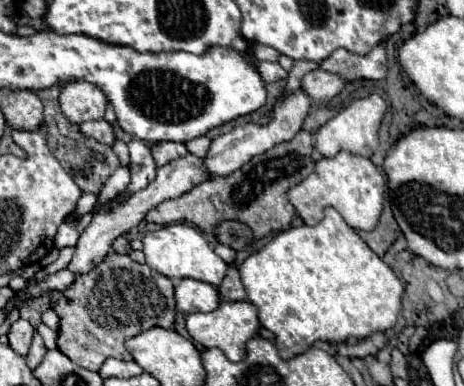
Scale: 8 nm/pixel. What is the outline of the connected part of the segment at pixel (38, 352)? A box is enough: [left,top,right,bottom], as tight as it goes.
[27,334,47,370]

